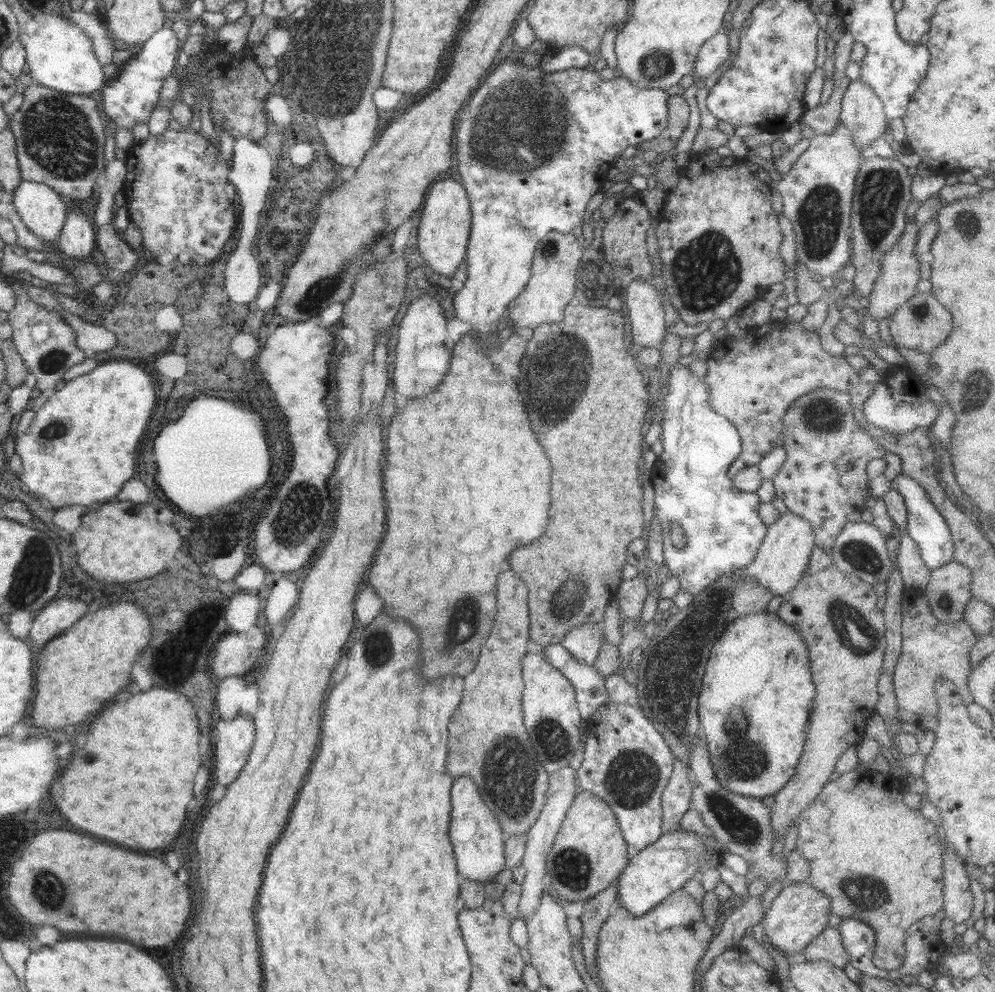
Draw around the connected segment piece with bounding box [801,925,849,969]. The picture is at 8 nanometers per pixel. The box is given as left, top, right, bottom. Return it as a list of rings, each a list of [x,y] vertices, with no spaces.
[[[829,925],[824,928],[814,941],[802,951],[802,960],[827,960],[834,966],[844,969],[849,962],[849,955],[844,949],[840,932]]]

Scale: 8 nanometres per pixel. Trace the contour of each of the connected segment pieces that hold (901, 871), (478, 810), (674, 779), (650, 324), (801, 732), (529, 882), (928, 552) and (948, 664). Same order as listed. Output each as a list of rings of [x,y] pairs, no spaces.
[[[860,768],[854,771],[845,772],[834,781],[828,781],[820,791],[820,794],[805,808],[797,817],[798,836],[796,838],[797,851],[807,860],[810,867],[807,883],[816,890],[826,894],[830,901],[832,913],[842,919],[850,918],[860,920],[872,928],[875,933],[875,948],[872,962],[876,967],[886,971],[897,971],[902,967],[906,957],[904,944],[909,928],[915,925],[918,920],[926,916],[943,913],[943,847],[938,841],[937,826],[930,822],[918,809],[908,808],[902,800],[902,780],[894,780],[897,775],[880,774],[879,772]]]
[[[460,776],[452,786],[452,820],[450,820],[450,842],[462,876],[477,883],[487,884],[504,869],[505,839],[501,824],[486,808],[474,782],[468,776]]]
[[[674,759],[673,771],[661,794],[664,832],[677,831],[685,813],[690,809],[691,775],[688,766]]]
[[[634,279],[625,289],[624,306],[632,323],[635,346],[659,349],[667,333],[661,295],[651,281],[644,279]]]
[[[767,610],[728,622],[711,648],[699,694],[698,716],[717,781],[730,792],[761,799],[781,789],[803,753],[816,686],[808,666],[808,646],[798,629]]]
[[[570,765],[556,769],[550,774],[550,786],[548,794],[546,795],[546,806],[544,806],[544,810],[540,812],[538,820],[536,820],[535,824],[532,825],[526,833],[527,839],[523,856],[523,865],[526,869],[526,875],[521,884],[522,893],[519,901],[520,904],[518,904],[518,910],[520,910],[519,917],[524,921],[526,921],[530,915],[534,915],[534,910],[538,909],[542,895],[547,891],[547,856],[550,852],[550,848],[553,847],[559,828],[565,819],[568,809],[574,802],[578,791],[576,770],[572,769]]]
[[[904,474],[891,480],[892,489],[896,489],[904,497],[904,505],[907,510],[906,534],[919,546],[922,561],[929,571],[942,568],[954,561],[954,541],[949,531],[949,526],[944,517],[934,508],[926,492],[917,480]]]
[[[904,589],[900,603],[903,645],[893,674],[898,718],[902,722],[914,722],[918,728],[934,730],[939,712],[935,697],[935,682],[939,678],[945,678],[955,684],[964,704],[974,703],[967,678],[972,667],[970,651],[977,641],[977,636],[964,618],[957,623],[938,620],[932,614],[927,598],[921,590]]]

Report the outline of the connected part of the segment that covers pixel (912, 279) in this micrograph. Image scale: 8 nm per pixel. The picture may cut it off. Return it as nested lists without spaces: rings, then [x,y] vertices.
[[[915,219],[908,221],[904,226],[904,233],[898,239],[898,242],[886,253],[883,258],[880,274],[873,286],[873,291],[869,294],[868,300],[864,302],[868,310],[868,315],[872,319],[879,321],[894,314],[894,311],[901,305],[910,300],[917,292],[917,284],[921,279],[919,277],[919,262],[914,255],[914,248],[919,237],[918,226]]]

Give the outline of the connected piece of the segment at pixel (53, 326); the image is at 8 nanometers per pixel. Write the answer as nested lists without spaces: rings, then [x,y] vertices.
[[[10,279],[17,303],[8,313],[7,322],[12,327],[11,339],[30,373],[36,377],[40,391],[54,388],[63,379],[63,374],[75,364],[83,361],[85,351],[76,344],[74,329],[56,311],[48,311],[28,297],[28,288],[22,288],[20,279]]]

